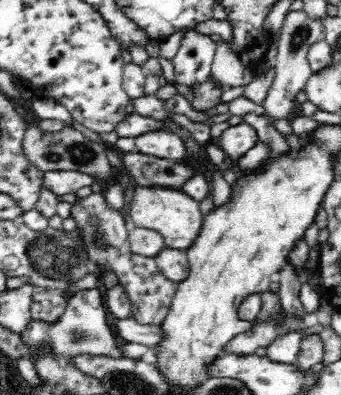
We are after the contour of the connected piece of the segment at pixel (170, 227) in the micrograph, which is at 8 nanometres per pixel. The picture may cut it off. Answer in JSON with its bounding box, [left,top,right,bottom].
[128,185,203,250]

